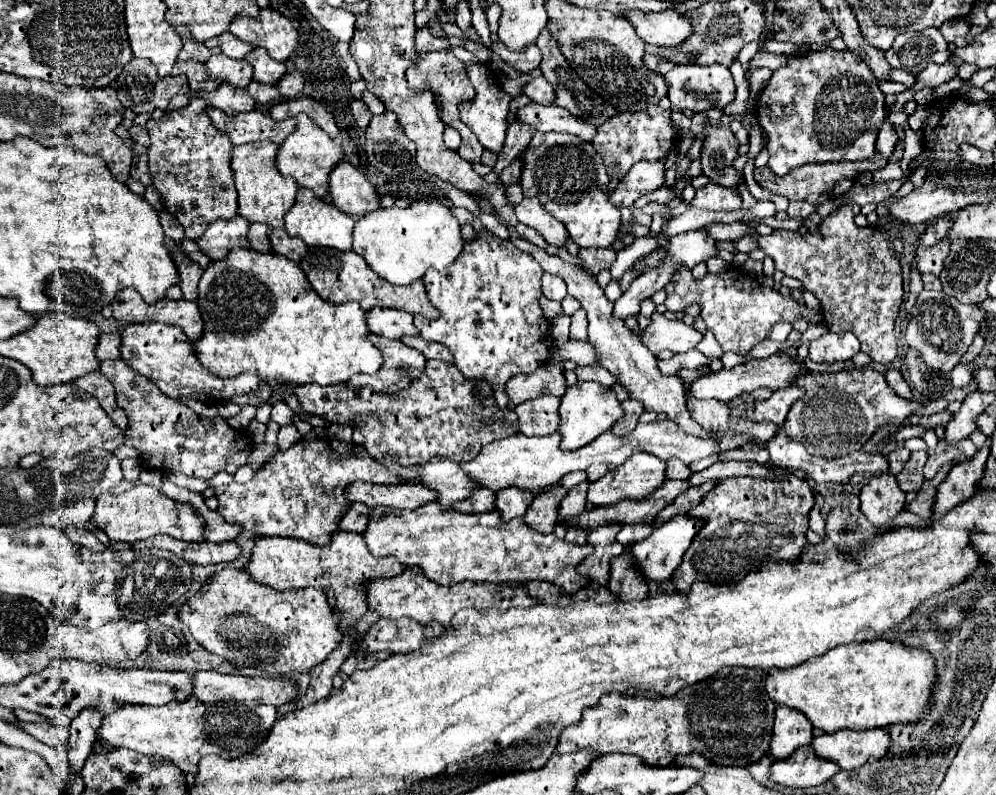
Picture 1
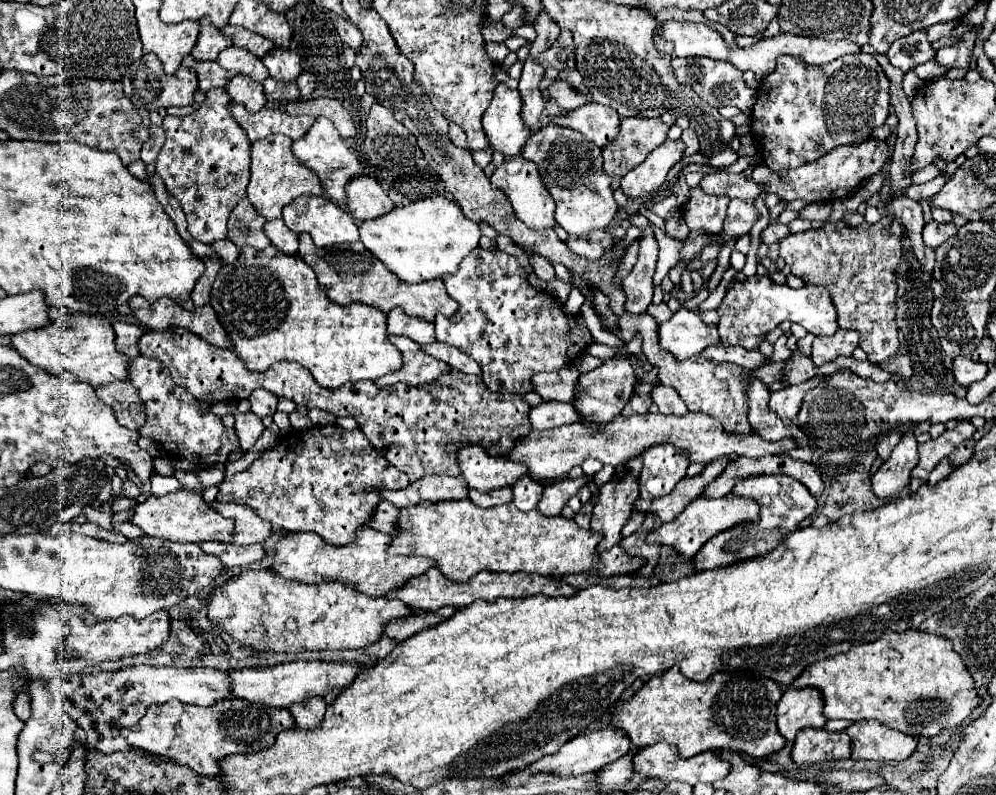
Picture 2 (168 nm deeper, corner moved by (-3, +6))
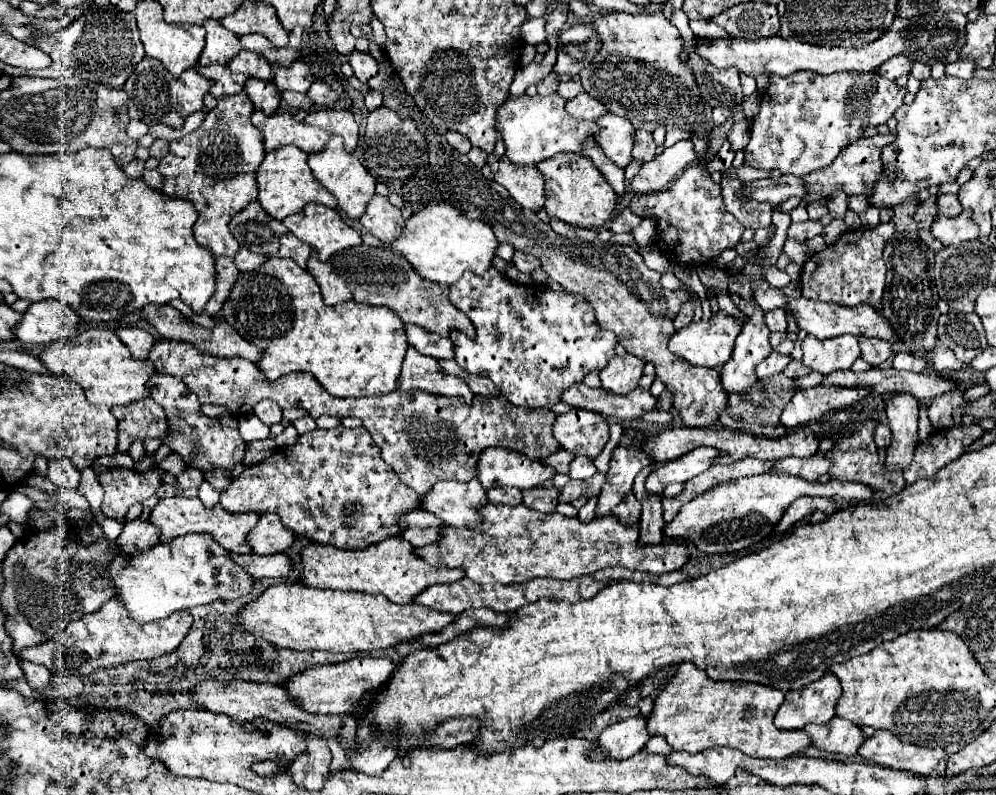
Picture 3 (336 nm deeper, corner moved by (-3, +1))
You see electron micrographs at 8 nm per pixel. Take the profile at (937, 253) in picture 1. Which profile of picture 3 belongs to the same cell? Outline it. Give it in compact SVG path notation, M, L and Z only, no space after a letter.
M963 210L952 218L937 218L931 232L935 238L941 240L943 246L955 246L955 244L963 244L967 240L975 240L979 236L979 232L977 232L979 228L971 219L971 215L971 210Z

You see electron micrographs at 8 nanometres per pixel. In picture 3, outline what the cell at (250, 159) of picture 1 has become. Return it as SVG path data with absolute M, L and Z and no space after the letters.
M281 146L279 150L267 152L265 160L261 162L259 172L257 172L257 184L259 184L257 200L259 200L261 208L269 216L273 216L275 220L283 220L289 214L301 212L305 208L305 204L309 204L309 202L317 202L317 204L323 204L323 206L337 208L335 196L331 192L327 192L327 188L323 188L315 180L313 172L309 170L307 154L299 148L295 148L295 146Z

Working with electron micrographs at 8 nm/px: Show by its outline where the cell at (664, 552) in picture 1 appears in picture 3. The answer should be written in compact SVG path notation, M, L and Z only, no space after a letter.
M761 474L731 480L731 484L719 484L717 488L697 496L695 500L683 504L681 512L675 516L673 522L665 524L665 534L671 538L685 538L693 542L701 552L709 554L723 554L723 552L741 552L763 538L767 538L775 524L781 520L783 510L787 510L799 496L821 496L833 498L841 502L869 502L873 498L873 488L859 482L847 480L825 480L825 482L809 482L803 476L791 474Z

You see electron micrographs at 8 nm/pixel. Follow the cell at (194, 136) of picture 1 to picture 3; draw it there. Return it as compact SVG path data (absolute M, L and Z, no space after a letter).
M245 92L217 98L217 106L209 110L201 126L181 140L173 140L169 154L157 166L157 172L163 176L163 194L185 198L197 208L199 218L193 232L197 242L207 246L213 256L235 256L239 252L239 242L229 232L229 222L259 194L255 172L263 162L265 148L259 128L251 124L253 110Z

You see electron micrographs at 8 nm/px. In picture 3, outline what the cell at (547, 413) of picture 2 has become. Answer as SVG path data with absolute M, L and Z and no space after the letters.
M571 410L557 416L553 434L569 452L597 458L609 440L609 426L603 416L589 410Z

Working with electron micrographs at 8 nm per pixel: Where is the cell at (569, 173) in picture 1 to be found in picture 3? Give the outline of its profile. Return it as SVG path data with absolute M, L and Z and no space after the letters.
M557 154L545 162L539 162L537 168L545 176L545 210L549 216L555 216L571 226L581 228L601 228L613 214L617 196L605 176L593 166L587 156L581 154Z

